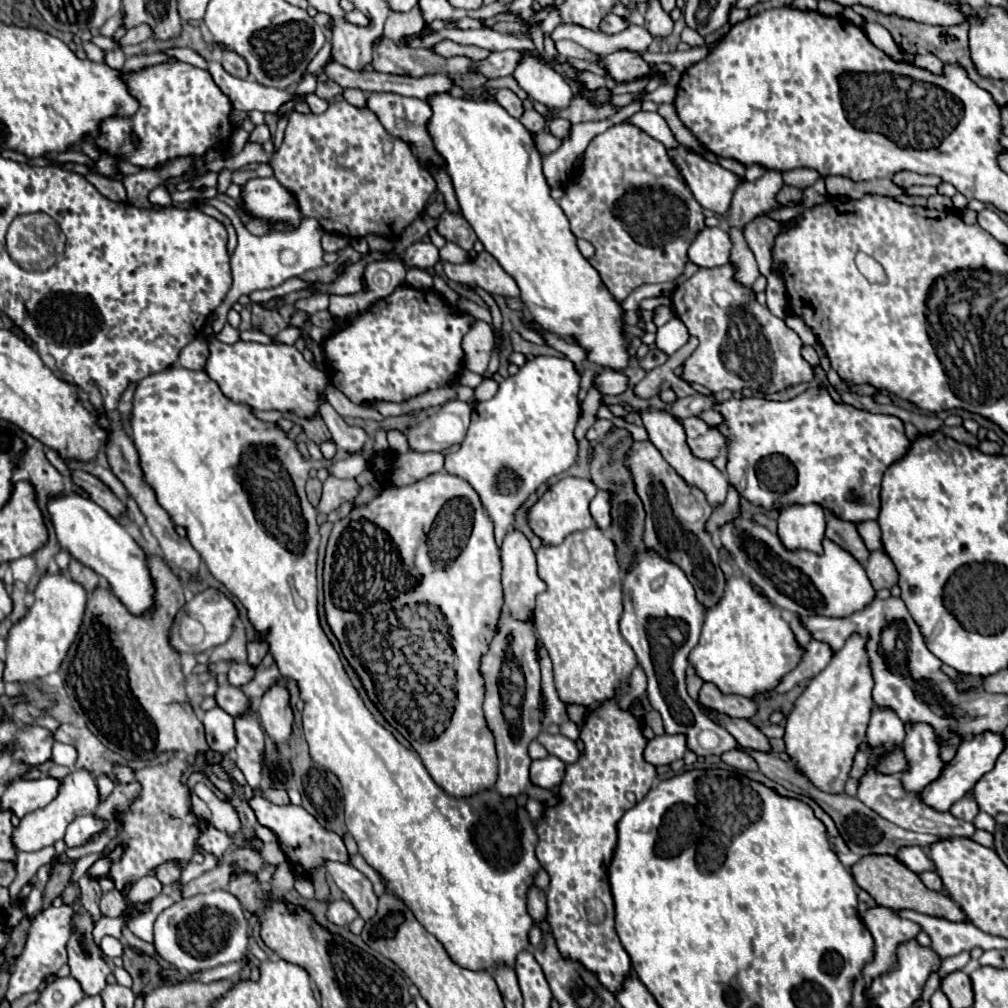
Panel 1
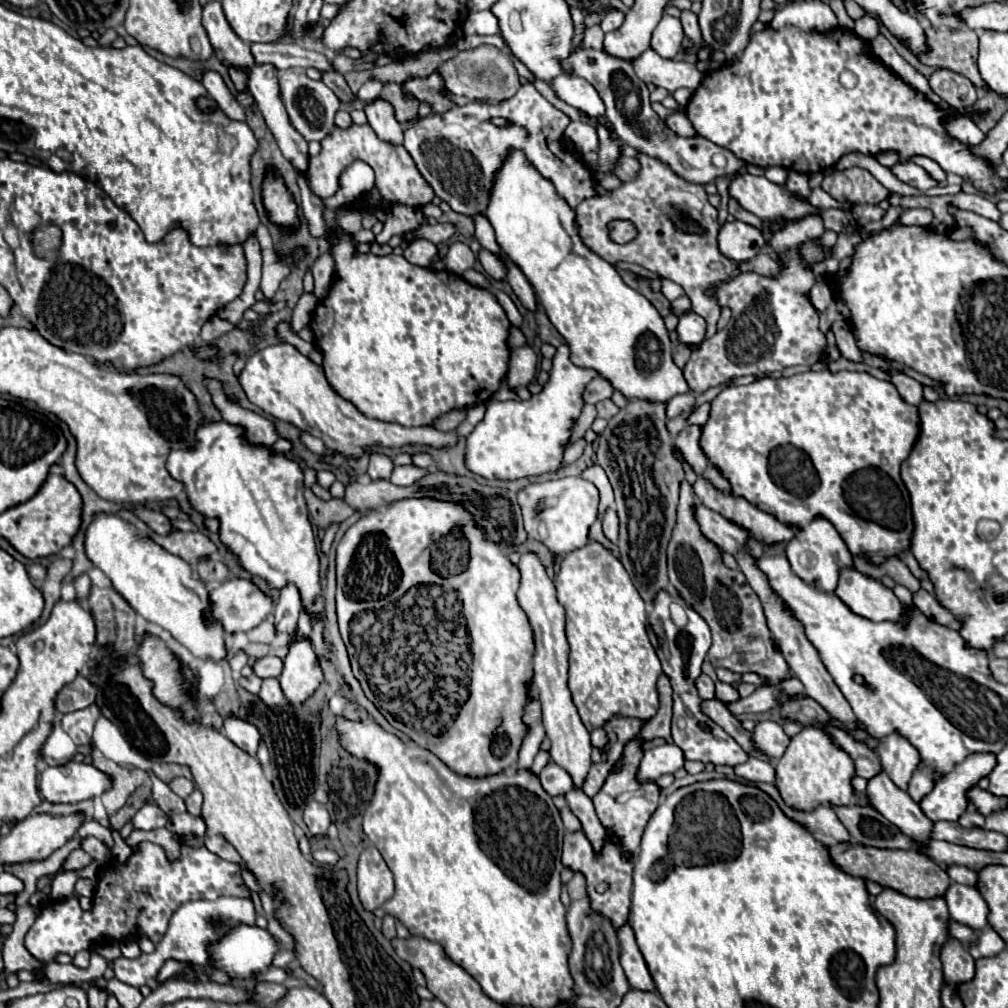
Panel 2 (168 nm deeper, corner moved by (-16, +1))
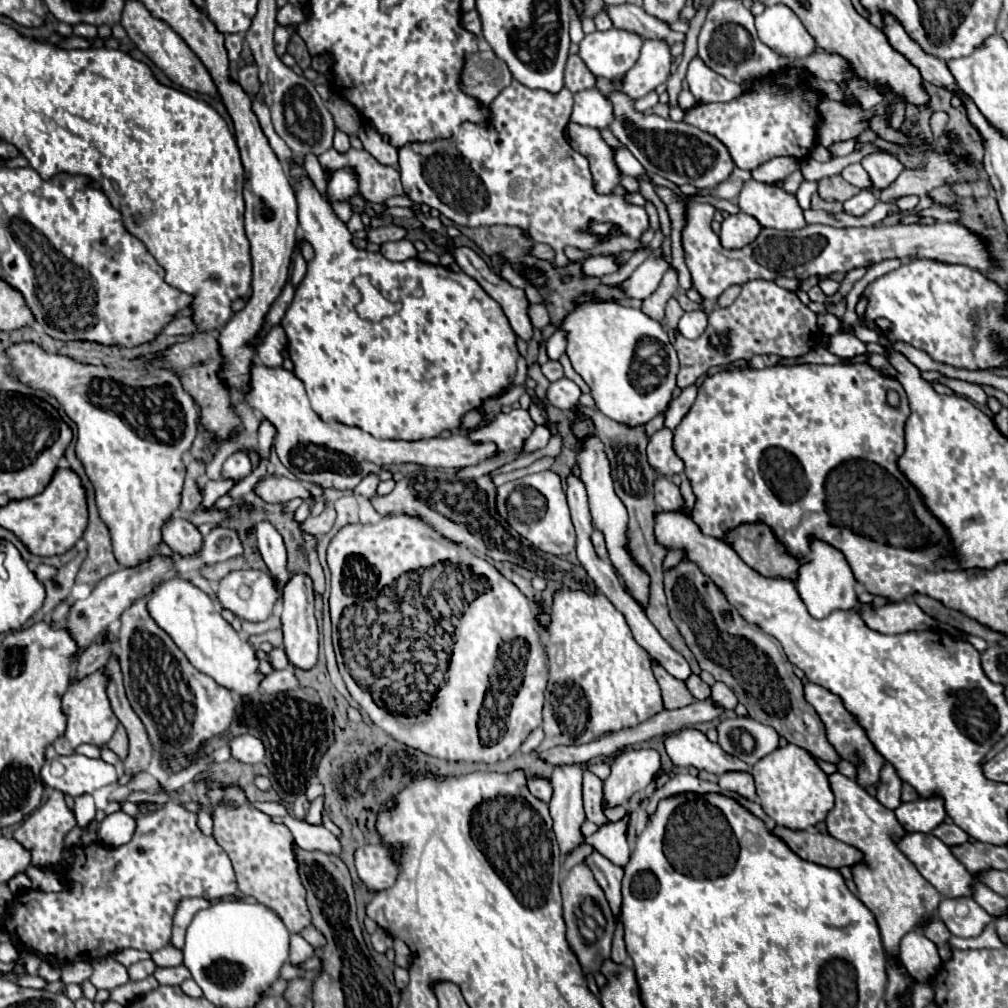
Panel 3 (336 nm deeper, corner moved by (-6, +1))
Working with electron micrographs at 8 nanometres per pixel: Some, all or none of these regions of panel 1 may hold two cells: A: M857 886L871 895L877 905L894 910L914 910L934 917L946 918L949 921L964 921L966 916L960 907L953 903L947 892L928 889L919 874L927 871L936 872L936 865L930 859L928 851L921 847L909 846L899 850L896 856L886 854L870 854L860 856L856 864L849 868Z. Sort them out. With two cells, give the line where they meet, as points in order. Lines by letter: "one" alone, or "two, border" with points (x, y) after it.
A: two, border (894, 856), (906, 865), (918, 874)

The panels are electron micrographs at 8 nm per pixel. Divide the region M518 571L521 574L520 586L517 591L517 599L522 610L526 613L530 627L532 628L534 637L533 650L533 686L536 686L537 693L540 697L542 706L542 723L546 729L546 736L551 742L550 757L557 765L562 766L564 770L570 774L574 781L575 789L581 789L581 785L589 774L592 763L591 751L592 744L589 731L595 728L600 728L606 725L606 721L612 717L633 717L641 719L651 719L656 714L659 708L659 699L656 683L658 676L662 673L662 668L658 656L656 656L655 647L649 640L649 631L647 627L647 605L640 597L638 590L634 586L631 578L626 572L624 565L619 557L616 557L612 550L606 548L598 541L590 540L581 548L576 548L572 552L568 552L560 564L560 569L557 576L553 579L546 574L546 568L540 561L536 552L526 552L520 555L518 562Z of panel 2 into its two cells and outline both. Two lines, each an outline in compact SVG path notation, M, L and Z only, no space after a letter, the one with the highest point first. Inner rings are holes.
M590 540L581 548L576 548L572 552L568 552L560 564L560 572L553 579L555 588L557 590L557 600L561 606L565 609L565 633L568 639L569 645L569 670L568 670L568 689L572 694L572 701L578 709L578 715L581 718L582 723L588 731L595 728L600 728L606 725L606 721L612 717L633 717L641 719L651 719L656 714L659 708L659 699L656 683L658 676L662 673L662 668L658 656L656 656L655 647L649 640L649 631L647 627L647 605L640 597L638 590L634 586L631 578L626 572L624 565L619 557L616 557L612 550L606 548L598 541Z
M536 552L520 555L518 571L521 574L517 599L526 613L534 637L533 650L533 686L536 686L542 706L542 723L546 736L551 742L550 757L562 766L574 781L575 789L581 785L589 774L592 763L592 744L588 729L578 715L578 709L572 701L568 689L569 645L565 633L565 609L557 600L557 590L553 578L548 577L546 568Z

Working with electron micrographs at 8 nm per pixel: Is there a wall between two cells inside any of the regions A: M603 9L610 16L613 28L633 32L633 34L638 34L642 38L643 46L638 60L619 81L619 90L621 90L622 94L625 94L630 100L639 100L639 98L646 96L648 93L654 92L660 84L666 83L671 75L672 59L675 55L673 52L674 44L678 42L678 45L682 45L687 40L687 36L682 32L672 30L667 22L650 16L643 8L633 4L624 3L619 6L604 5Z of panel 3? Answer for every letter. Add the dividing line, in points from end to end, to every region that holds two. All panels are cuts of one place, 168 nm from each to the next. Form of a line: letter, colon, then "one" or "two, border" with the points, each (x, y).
A: two, border (643, 41), (651, 38), (661, 39), (672, 50)

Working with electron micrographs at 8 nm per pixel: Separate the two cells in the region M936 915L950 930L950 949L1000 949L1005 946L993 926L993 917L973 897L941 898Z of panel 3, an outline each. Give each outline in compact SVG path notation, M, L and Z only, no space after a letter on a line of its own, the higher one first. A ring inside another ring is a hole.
M973 897L941 898L936 915L951 935L960 938L974 938L993 923L993 917Z
M991 923L982 934L974 938L960 938L959 936L951 935L949 939L950 949L1000 949L1004 947L1004 942L998 937L993 923Z

